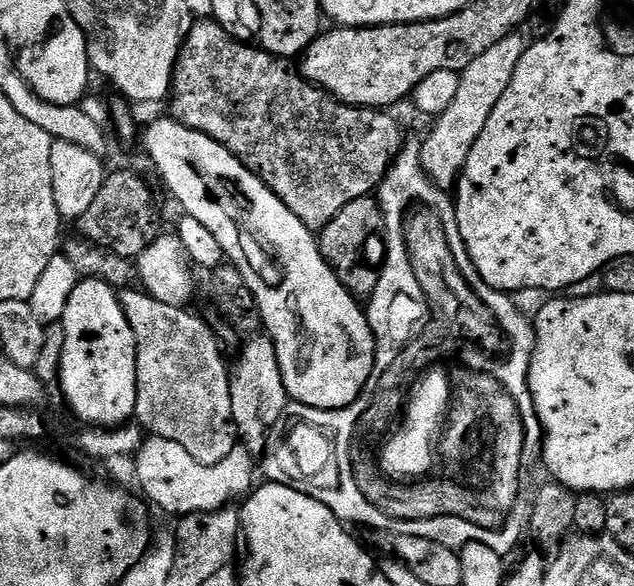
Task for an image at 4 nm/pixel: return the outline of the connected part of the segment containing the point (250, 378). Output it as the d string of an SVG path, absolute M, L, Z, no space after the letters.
M261 333L245 338L244 348L236 359L236 367L231 368L230 397L232 398L232 419L236 423L239 442L254 457L263 456L268 449L270 433L277 423L285 418L289 405L286 385L282 381L282 369L278 365L276 346L267 334Z

